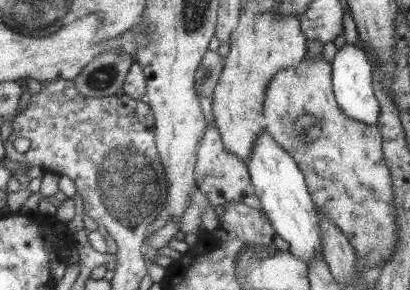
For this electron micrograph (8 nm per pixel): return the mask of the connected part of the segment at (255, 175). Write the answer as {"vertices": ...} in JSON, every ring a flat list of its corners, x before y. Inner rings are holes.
{"vertices":[[266,129,258,136,248,167,254,190,261,199,261,209,274,230,290,244,290,251,308,265,317,254,321,254,322,219,311,200,305,177,293,157,281,145,277,145,277,141]]}

